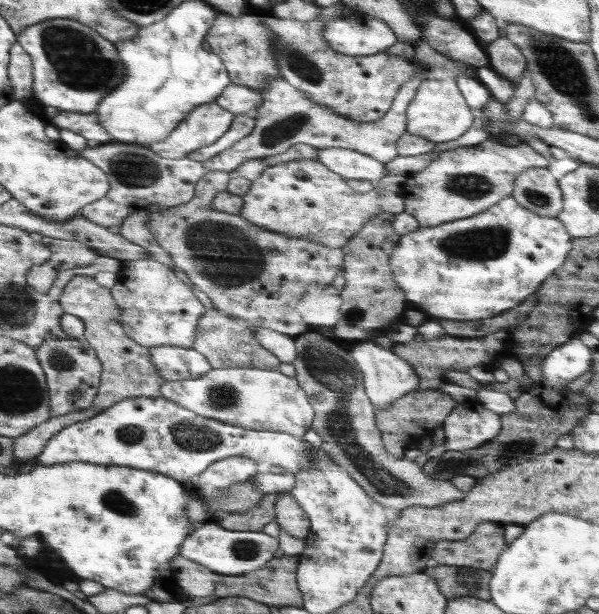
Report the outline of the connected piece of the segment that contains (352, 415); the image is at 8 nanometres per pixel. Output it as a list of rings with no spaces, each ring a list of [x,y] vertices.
[[[311,329],[295,337],[294,341],[297,351],[297,359],[292,363],[296,369],[294,378],[305,390],[314,409],[311,429],[319,433],[319,437],[323,439],[322,446],[331,459],[343,470],[347,470],[352,479],[369,494],[369,497],[377,500],[383,507],[392,507],[400,511],[411,506],[433,507],[461,501],[461,497],[465,495],[464,491],[457,489],[450,482],[430,479],[415,461],[404,457],[399,458],[385,449],[381,432],[376,424],[373,404],[364,390],[363,374],[359,371],[350,352],[341,349],[333,339],[324,337],[320,331]]]

